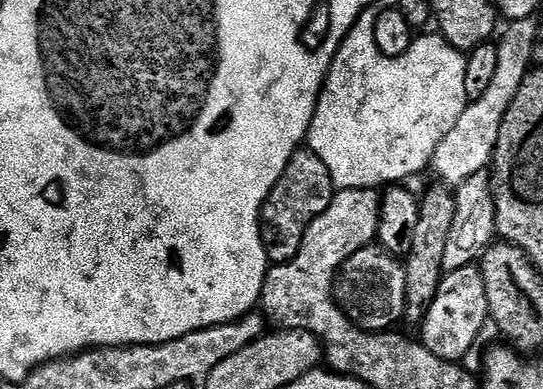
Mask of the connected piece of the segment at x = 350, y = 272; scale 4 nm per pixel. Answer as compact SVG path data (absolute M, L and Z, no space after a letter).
M372 244L353 255L338 273L335 299L350 321L367 332L383 332L402 321L406 304L406 267L385 251Z

